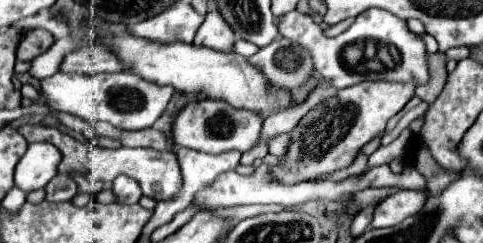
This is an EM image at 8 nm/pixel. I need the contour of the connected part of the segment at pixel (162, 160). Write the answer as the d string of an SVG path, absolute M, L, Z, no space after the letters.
M24 124L18 128L18 132L26 138L28 144L32 142L50 142L62 150L62 162L58 166L58 174L84 174L90 182L112 182L116 176L124 174L136 180L144 192L144 196L150 196L154 200L168 200L174 196L180 188L182 174L178 168L178 160L172 152L158 152L154 148L126 148L120 146L116 150L110 148L100 148L98 144L92 142L78 142L72 136L60 132L58 128L50 126L32 126Z

